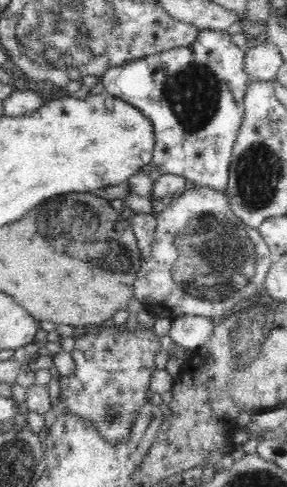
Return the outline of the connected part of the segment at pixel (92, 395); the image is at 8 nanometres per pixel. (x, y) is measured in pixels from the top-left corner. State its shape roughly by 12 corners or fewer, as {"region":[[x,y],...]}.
{"region":[[140,322],[88,328],[59,377],[66,411],[127,440],[160,338]]}

